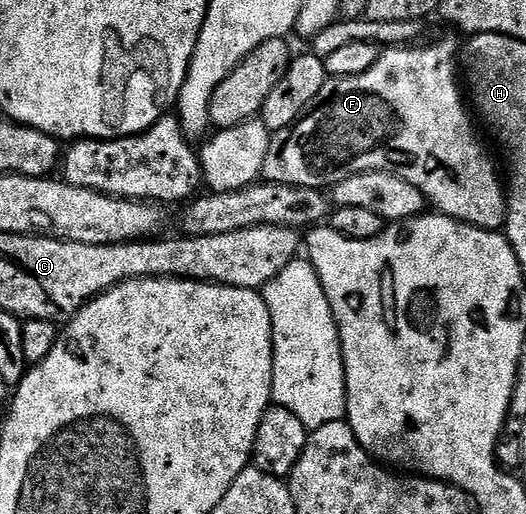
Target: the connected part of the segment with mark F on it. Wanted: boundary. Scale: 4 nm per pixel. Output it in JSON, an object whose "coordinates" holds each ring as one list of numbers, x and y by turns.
{"coordinates":[[443,37,432,45,415,48,384,48,364,73,352,75,355,81,347,81,344,77,327,79,321,91,287,127,270,134,262,180,327,191,358,173,392,173,417,187,430,204,432,201,439,208,436,210,442,216,478,229,502,230,507,219,505,185,500,174,499,177,495,174,495,165,471,126,472,114,465,104,464,94,463,97,459,94,460,78,459,81,455,78,461,41,459,45,457,38]]}

